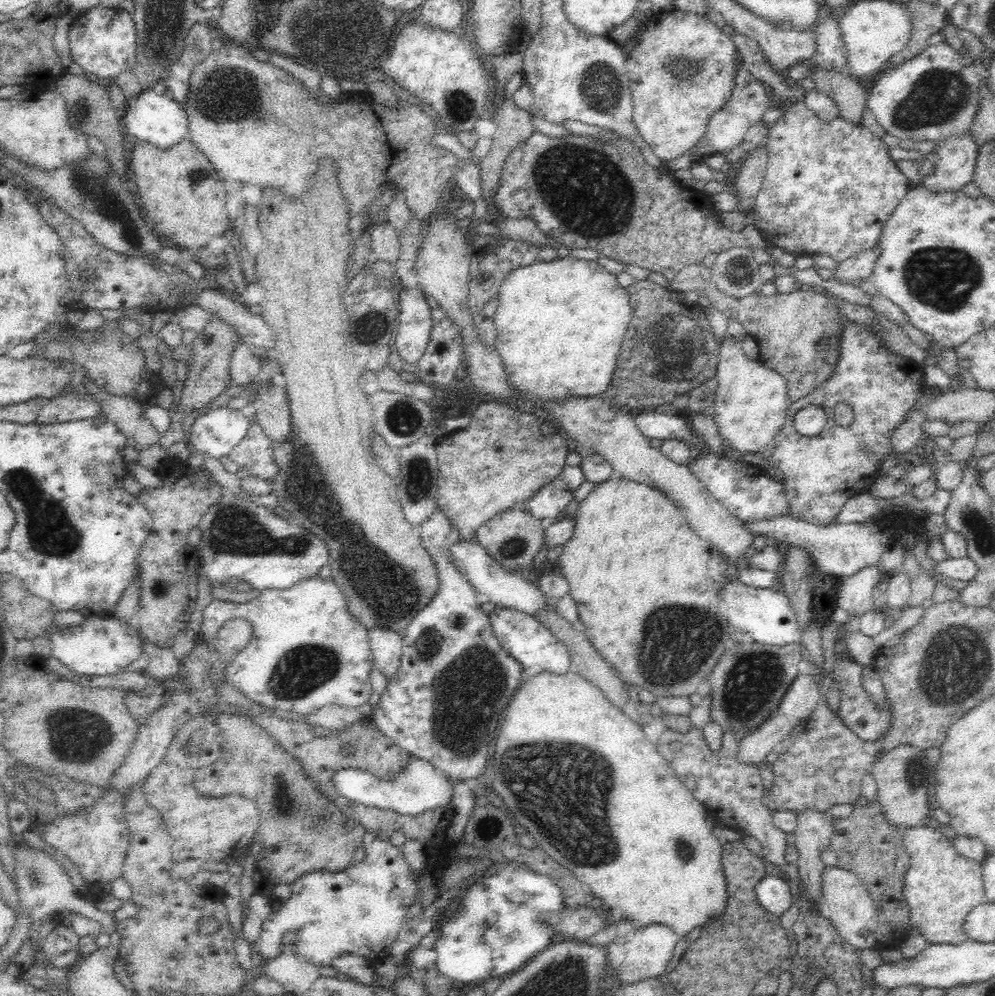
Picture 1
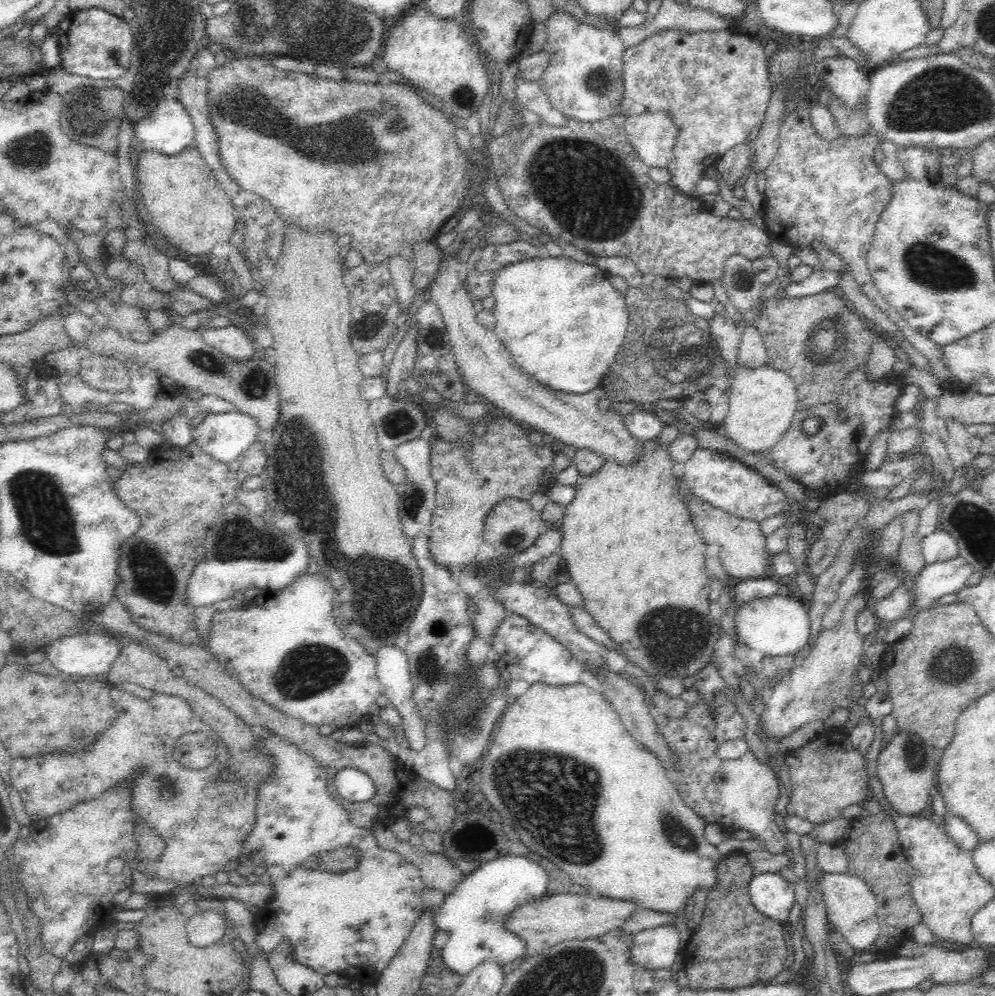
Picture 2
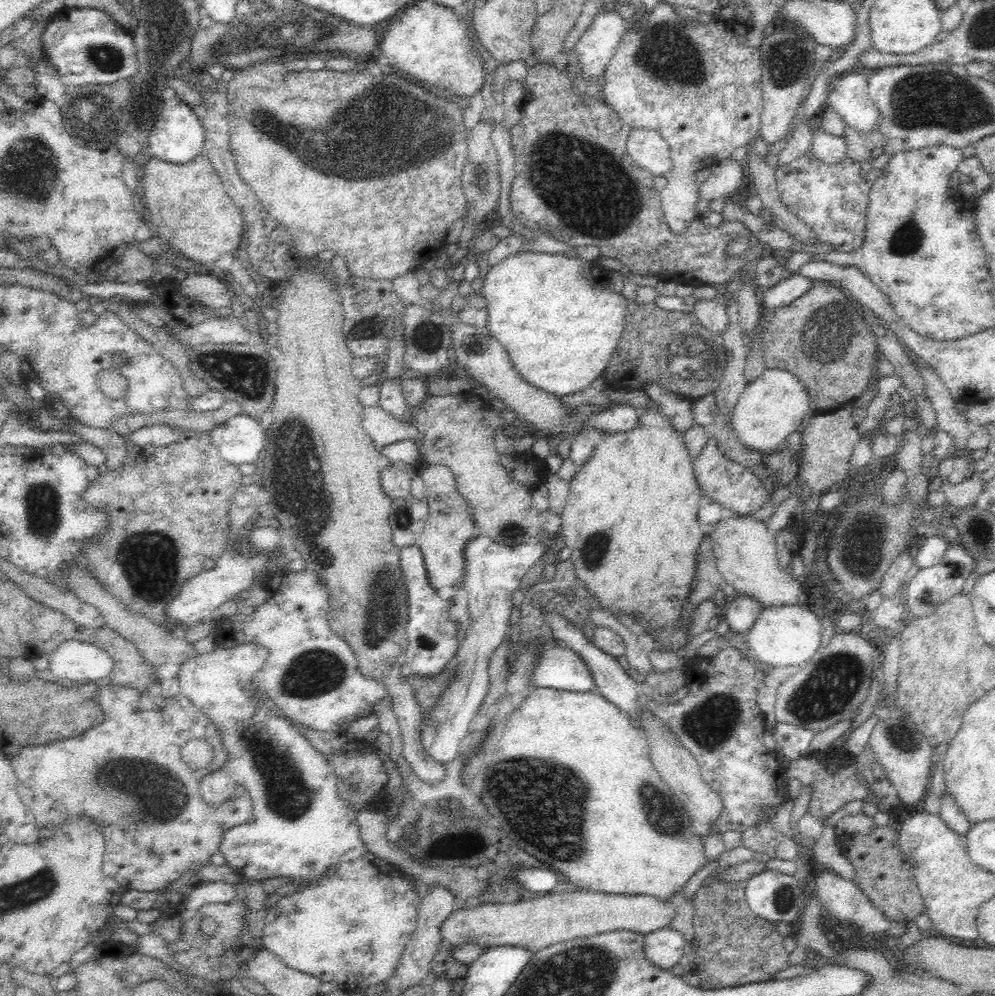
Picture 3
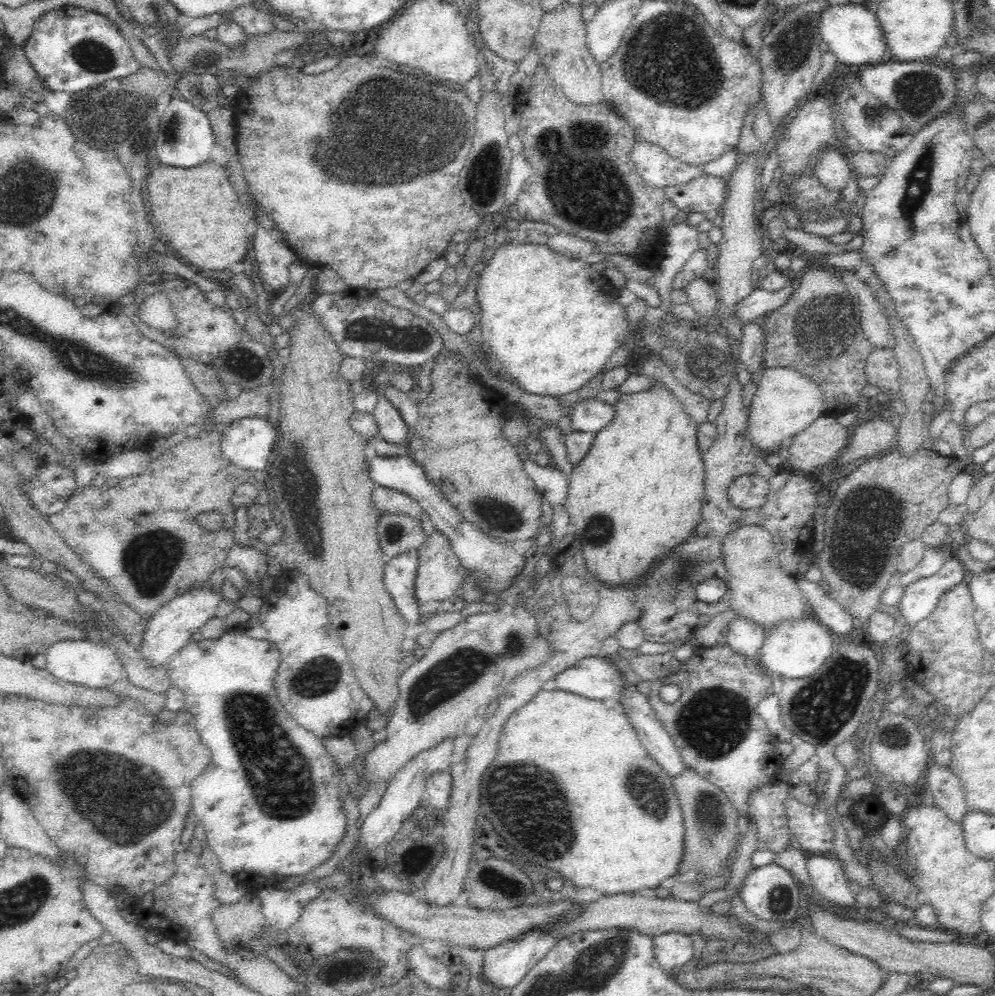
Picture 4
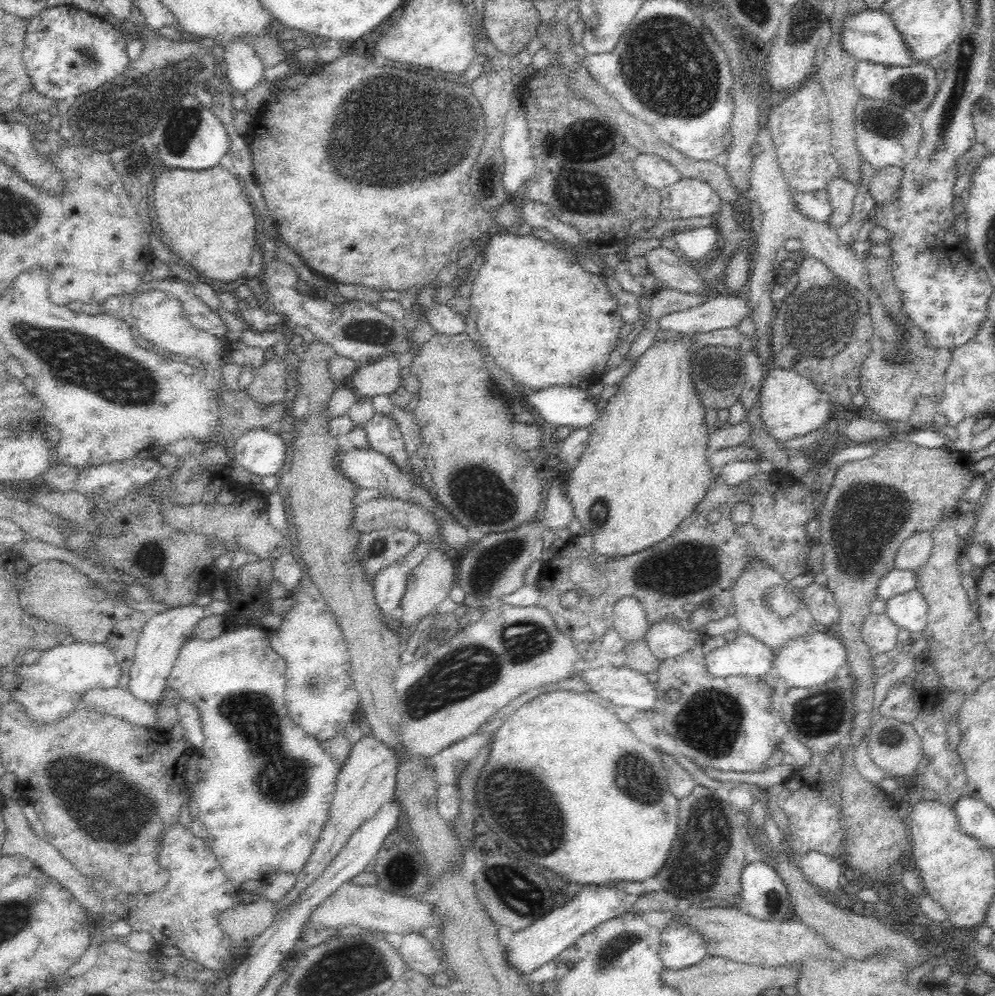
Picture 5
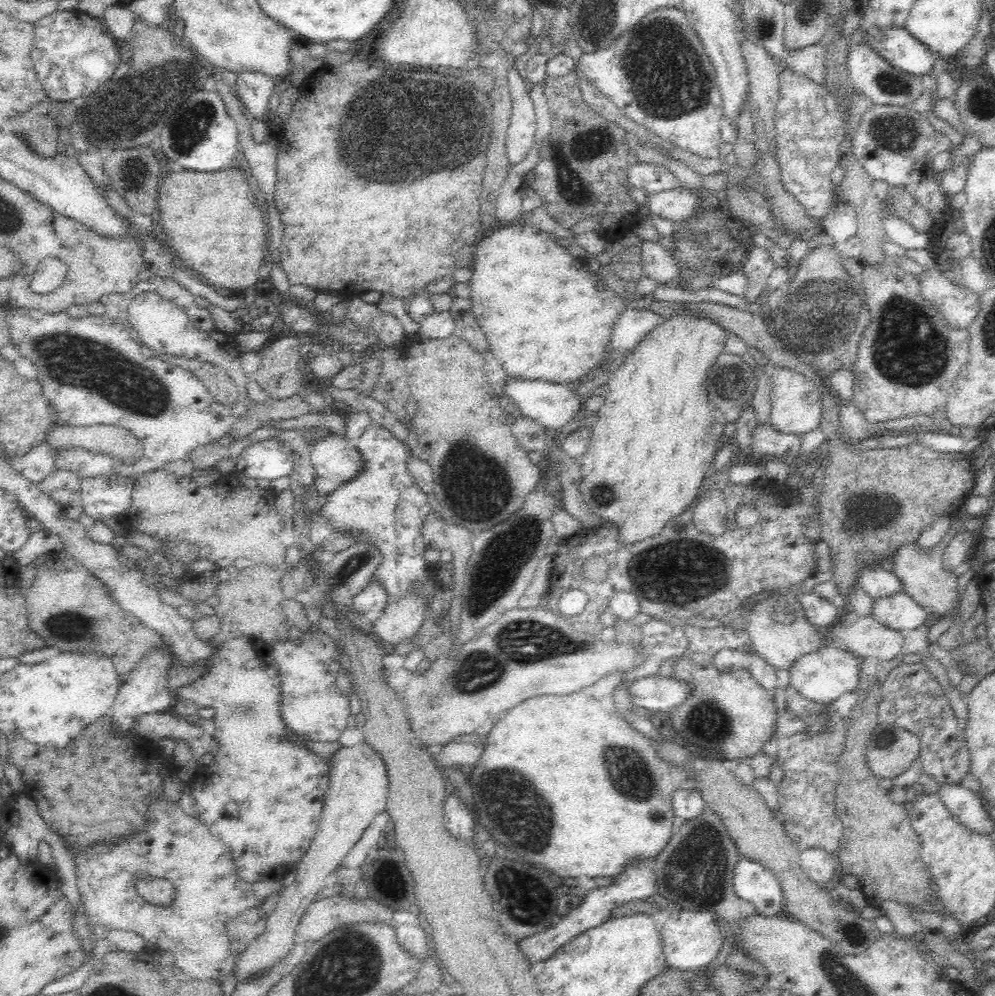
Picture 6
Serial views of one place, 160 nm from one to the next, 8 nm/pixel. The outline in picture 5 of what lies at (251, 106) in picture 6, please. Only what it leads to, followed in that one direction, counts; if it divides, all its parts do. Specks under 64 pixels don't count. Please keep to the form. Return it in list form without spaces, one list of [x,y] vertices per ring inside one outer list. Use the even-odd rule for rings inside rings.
[[[244,41],[233,43],[224,48],[224,59],[228,67],[224,80],[233,87],[235,94],[243,96],[264,79],[266,67],[251,44]]]

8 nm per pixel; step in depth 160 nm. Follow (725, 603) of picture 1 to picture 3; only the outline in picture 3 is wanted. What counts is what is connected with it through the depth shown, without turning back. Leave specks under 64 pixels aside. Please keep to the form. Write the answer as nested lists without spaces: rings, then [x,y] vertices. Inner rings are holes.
[[[804,603],[763,608],[756,617],[753,627],[748,631],[746,649],[749,649],[760,662],[770,664],[774,669],[798,666],[800,668],[814,658],[817,650],[822,646],[821,617]]]

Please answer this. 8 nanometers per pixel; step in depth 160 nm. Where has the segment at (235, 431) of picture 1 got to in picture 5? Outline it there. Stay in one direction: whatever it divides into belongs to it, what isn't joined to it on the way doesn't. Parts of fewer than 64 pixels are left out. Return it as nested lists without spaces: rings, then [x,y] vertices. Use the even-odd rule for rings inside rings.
[[[268,429],[249,430],[237,440],[234,458],[252,474],[272,476],[285,464],[286,444]]]

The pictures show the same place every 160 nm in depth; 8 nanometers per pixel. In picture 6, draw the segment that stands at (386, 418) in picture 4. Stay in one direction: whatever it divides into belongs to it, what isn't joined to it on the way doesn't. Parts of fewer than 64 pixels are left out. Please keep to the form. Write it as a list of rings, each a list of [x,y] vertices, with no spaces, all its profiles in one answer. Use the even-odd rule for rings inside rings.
[[[372,424],[370,425],[362,436],[357,439],[358,453],[362,457],[362,470],[358,470],[358,474],[354,474],[354,478],[350,478],[344,484],[338,484],[336,488],[326,494],[326,504],[319,507],[318,513],[327,519],[330,526],[334,528],[334,532],[341,532],[341,534],[355,534],[354,543],[368,543],[378,547],[378,553],[382,553],[382,562],[376,566],[374,576],[382,588],[386,589],[386,593],[390,600],[397,600],[397,598],[408,597],[408,593],[416,593],[417,597],[422,597],[426,603],[426,618],[424,622],[418,626],[418,630],[414,632],[411,641],[406,643],[398,643],[395,647],[394,654],[406,658],[408,654],[415,649],[422,649],[441,635],[444,630],[438,625],[438,620],[430,615],[432,608],[430,604],[436,591],[436,566],[431,566],[425,559],[425,550],[427,544],[424,542],[422,532],[423,517],[431,512],[430,504],[428,503],[427,494],[417,485],[411,472],[407,467],[407,453],[406,444],[398,441],[398,439],[386,428]]]

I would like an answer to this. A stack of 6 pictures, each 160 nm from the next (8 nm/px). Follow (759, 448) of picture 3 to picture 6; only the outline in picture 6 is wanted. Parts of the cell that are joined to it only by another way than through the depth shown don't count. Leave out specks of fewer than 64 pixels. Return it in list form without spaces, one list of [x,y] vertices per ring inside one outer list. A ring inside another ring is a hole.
[[[780,366],[774,368],[771,382],[773,407],[769,422],[776,430],[803,435],[820,426],[824,408],[824,391],[822,387],[818,387],[818,383],[810,381],[810,378],[792,368]]]

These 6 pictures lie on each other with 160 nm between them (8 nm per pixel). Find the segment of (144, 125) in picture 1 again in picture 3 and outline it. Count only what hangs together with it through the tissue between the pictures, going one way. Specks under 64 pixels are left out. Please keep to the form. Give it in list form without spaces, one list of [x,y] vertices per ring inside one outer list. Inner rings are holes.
[[[176,100],[166,102],[168,108],[154,123],[150,131],[148,152],[153,157],[181,165],[193,161],[198,155],[203,154],[205,130],[200,117],[196,118],[196,114],[186,106],[186,102],[178,100],[178,104],[175,103]],[[172,105],[174,105],[174,108],[172,108]]]

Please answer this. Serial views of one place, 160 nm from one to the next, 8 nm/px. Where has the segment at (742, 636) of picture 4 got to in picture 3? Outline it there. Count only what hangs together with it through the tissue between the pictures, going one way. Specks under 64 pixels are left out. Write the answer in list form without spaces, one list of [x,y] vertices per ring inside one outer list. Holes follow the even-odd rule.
[[[734,595],[724,608],[728,630],[747,636],[761,610],[762,605],[752,597]]]

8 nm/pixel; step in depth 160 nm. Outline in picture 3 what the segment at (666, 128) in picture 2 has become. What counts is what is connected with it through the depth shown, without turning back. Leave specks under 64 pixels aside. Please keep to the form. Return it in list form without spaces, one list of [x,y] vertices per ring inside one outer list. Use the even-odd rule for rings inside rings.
[[[642,127],[631,129],[627,148],[636,165],[650,175],[669,177],[673,169],[670,147],[658,131]]]

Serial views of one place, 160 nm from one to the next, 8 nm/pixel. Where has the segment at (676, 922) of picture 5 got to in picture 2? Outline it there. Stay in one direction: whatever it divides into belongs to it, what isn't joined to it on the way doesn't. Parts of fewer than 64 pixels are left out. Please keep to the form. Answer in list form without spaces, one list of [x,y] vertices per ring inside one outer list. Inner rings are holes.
[[[658,926],[633,934],[631,961],[642,968],[664,972],[670,969],[683,950],[680,931],[672,926]]]

